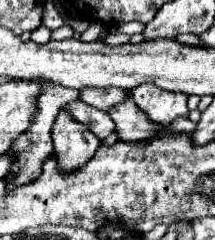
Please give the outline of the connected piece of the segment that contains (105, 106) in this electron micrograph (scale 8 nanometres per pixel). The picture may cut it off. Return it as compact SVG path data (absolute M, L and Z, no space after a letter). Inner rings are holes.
M85 88L79 94L81 94L81 102L95 106L99 110L111 110L113 106L117 106L119 102L125 102L125 98L129 98L127 90L117 90L117 88L109 88L109 90Z

